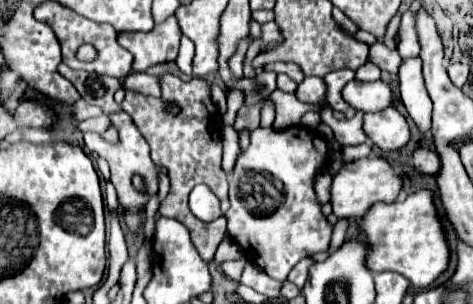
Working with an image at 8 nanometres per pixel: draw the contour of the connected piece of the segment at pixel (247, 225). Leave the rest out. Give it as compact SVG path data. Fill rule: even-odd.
M292 126L286 130L274 128L256 128L250 132L250 146L240 152L234 170L230 174L230 208L226 212L228 218L228 234L234 238L248 260L262 268L274 280L286 280L288 272L306 256L328 250L332 226L320 212L320 204L314 194L314 176L324 166L328 158L328 144L324 138L320 140L312 130Z

